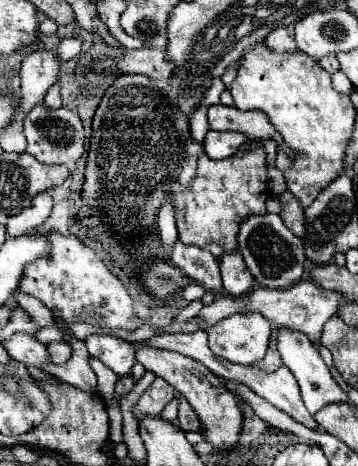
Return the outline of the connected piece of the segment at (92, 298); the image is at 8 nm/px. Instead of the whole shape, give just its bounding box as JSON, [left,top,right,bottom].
[19,231,135,329]

